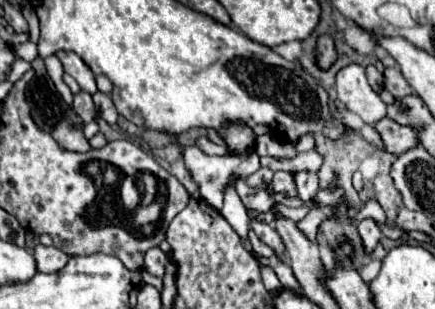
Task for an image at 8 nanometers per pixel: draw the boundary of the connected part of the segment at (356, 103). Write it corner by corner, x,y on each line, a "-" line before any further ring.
351,63
335,75
335,91
339,101
365,123
377,123
387,115
387,105
371,89
365,77
365,67

